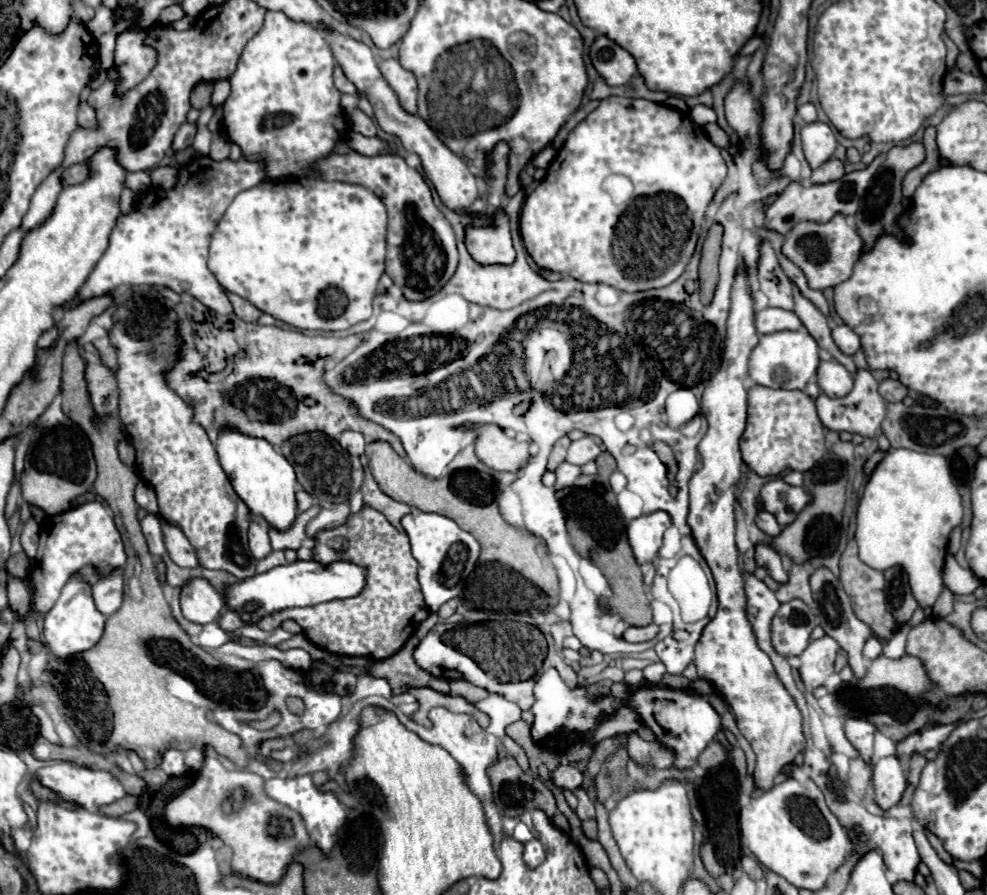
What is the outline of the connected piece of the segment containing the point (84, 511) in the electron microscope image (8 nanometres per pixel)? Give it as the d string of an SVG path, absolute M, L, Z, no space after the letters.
M90 501L80 507L68 509L60 515L44 519L40 527L38 555L32 563L32 573L30 573L30 583L34 591L32 609L42 613L50 611L56 599L60 597L62 587L68 583L68 579L86 565L92 565L98 577L108 577L112 569L124 569L126 565L122 537L112 521L110 511L100 501Z

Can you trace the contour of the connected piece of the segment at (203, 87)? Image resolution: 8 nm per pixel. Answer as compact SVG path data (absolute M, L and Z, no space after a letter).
M198 83L192 91L192 107L202 111L204 107L210 105L210 95L212 95L212 85L210 83Z

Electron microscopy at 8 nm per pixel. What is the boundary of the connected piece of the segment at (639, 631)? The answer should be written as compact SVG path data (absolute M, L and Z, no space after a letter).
M646 625L646 627L628 627L624 631L624 639L630 643L638 643L638 641L650 641L658 635L658 625Z

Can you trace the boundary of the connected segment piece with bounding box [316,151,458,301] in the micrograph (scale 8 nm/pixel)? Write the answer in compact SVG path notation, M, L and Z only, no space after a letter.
M356 151L348 155L332 153L318 163L316 171L326 181L344 181L364 185L376 193L388 209L388 237L386 237L386 273L402 287L404 297L422 301L438 293L452 277L458 265L458 249L450 223L432 201L430 187L416 169L410 169L400 155L366 157Z

